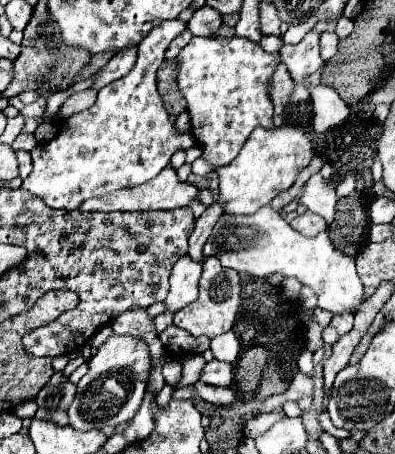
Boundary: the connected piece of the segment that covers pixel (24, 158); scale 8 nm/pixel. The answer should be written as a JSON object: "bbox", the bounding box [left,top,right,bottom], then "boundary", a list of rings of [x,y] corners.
{"bbox":[16,150,32,178],"boundary":[[[18,150],[16,156],[18,156],[18,162],[20,162],[20,178],[26,178],[26,176],[30,174],[30,170],[32,170],[32,158],[30,158],[30,152]]]}

